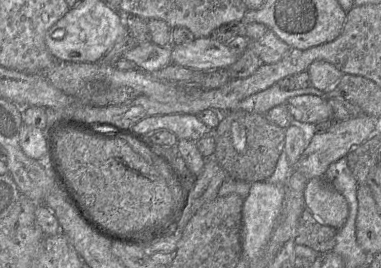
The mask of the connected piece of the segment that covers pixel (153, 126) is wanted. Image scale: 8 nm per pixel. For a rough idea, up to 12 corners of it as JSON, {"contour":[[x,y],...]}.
{"contour":[[196,115],[146,117],[132,129],[144,137],[167,129],[195,142],[215,130]]}

